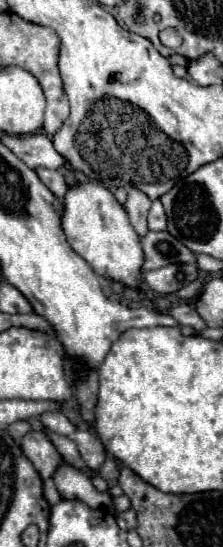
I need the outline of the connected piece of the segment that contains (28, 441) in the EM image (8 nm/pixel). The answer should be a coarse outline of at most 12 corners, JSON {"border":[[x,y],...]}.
{"border":[[28,431],[20,449],[42,479],[52,477],[62,461],[40,431]]}

